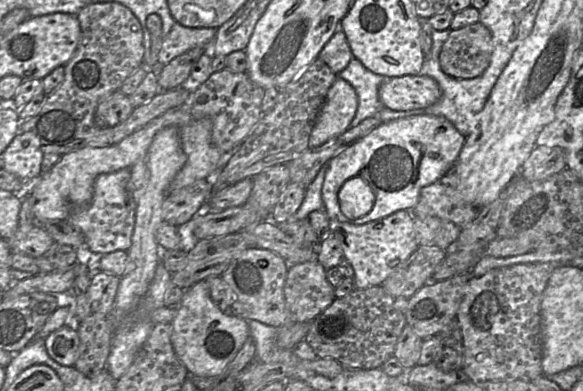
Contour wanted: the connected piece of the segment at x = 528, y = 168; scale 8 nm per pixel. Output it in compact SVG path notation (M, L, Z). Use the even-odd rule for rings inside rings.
M536 146L524 162L520 174L529 182L541 181L566 168L566 156L562 148Z

